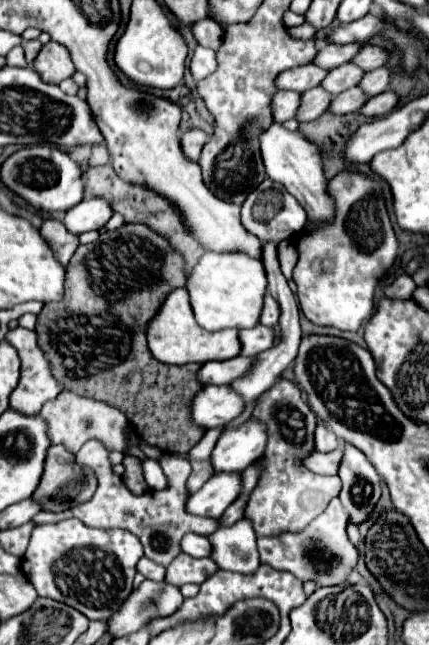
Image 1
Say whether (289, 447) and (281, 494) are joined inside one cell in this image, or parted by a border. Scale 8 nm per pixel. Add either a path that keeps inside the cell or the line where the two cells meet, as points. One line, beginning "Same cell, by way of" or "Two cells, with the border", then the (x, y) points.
Same cell, by way of (292, 493)

